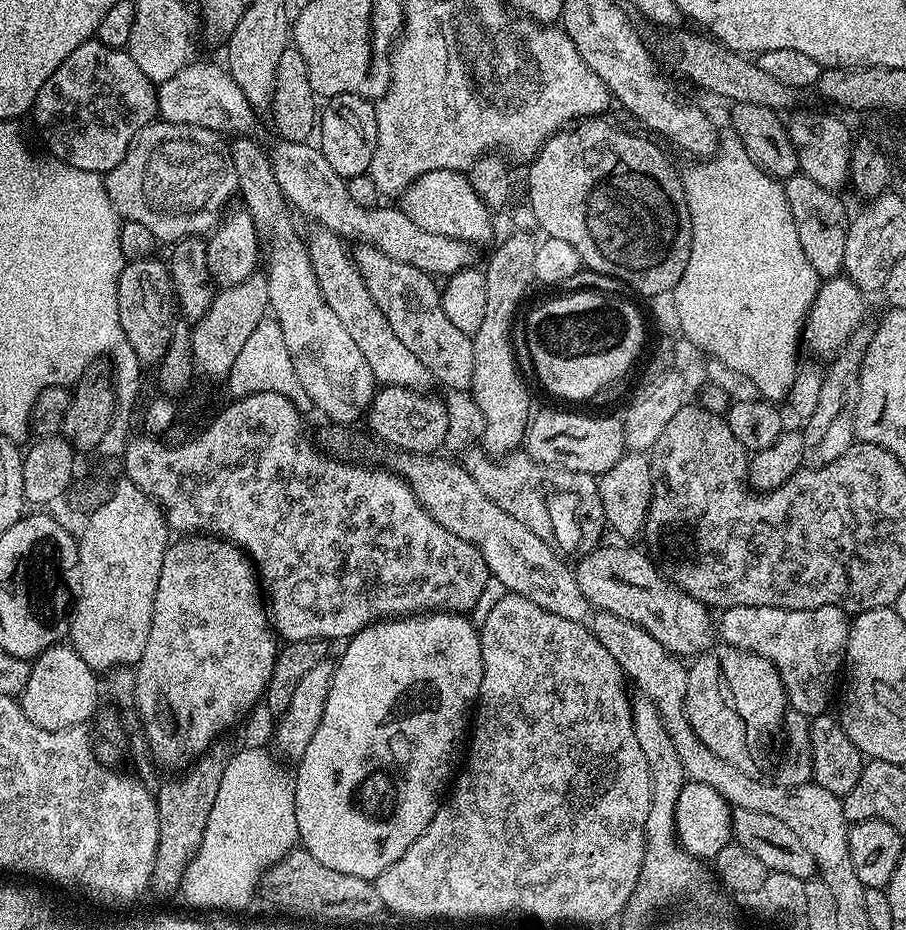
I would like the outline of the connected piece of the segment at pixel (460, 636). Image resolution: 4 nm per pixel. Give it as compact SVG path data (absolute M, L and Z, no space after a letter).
M439 611L378 620L351 636L343 648L340 664L338 660L332 669L330 694L326 698L326 710L322 710L322 722L318 722L318 730L314 733L314 738L310 738L310 746L306 746L306 754L299 756L297 764L300 765L294 768L294 806L298 818L299 843L303 851L314 854L314 858L318 858L322 866L330 866L330 870L339 870L341 874L354 874L363 880L375 881L386 869L394 866L394 862L398 862L398 858L402 858L402 854L406 854L410 846L414 846L414 842L426 830L426 826L430 826L441 806L442 797L454 776L452 759L459 748L461 751L466 729L470 724L470 713L480 696L482 646L477 625L467 615Z

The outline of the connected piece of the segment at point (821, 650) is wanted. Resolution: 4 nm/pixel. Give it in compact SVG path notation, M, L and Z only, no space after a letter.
M734 606L725 608L718 616L718 636L723 643L732 648L741 648L743 652L753 652L766 658L778 670L784 683L784 694L788 708L798 710L813 718L829 711L832 691L837 691L836 675L841 675L845 667L844 651L848 641L849 613L843 608L818 606L814 610L786 610L774 606Z

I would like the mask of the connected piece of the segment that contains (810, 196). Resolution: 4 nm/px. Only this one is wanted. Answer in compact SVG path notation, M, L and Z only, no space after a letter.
M803 174L788 177L783 181L784 193L790 202L790 210L794 214L794 226L798 226L798 238L802 242L802 251L806 253L806 258L810 261L810 266L814 266L814 274L818 274L821 281L831 280L832 277L841 275L844 272L844 255L846 254L846 234L850 223L850 211L839 199L837 193L826 190L826 186L818 186L814 178Z

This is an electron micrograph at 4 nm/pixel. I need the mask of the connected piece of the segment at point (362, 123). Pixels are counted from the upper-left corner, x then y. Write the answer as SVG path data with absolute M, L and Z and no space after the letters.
M342 94L331 97L325 104L328 105L325 108L323 105L318 116L318 147L320 152L326 158L326 162L330 162L330 167L345 180L365 175L374 158L374 146L378 146L378 118L376 117L375 103L358 94Z

